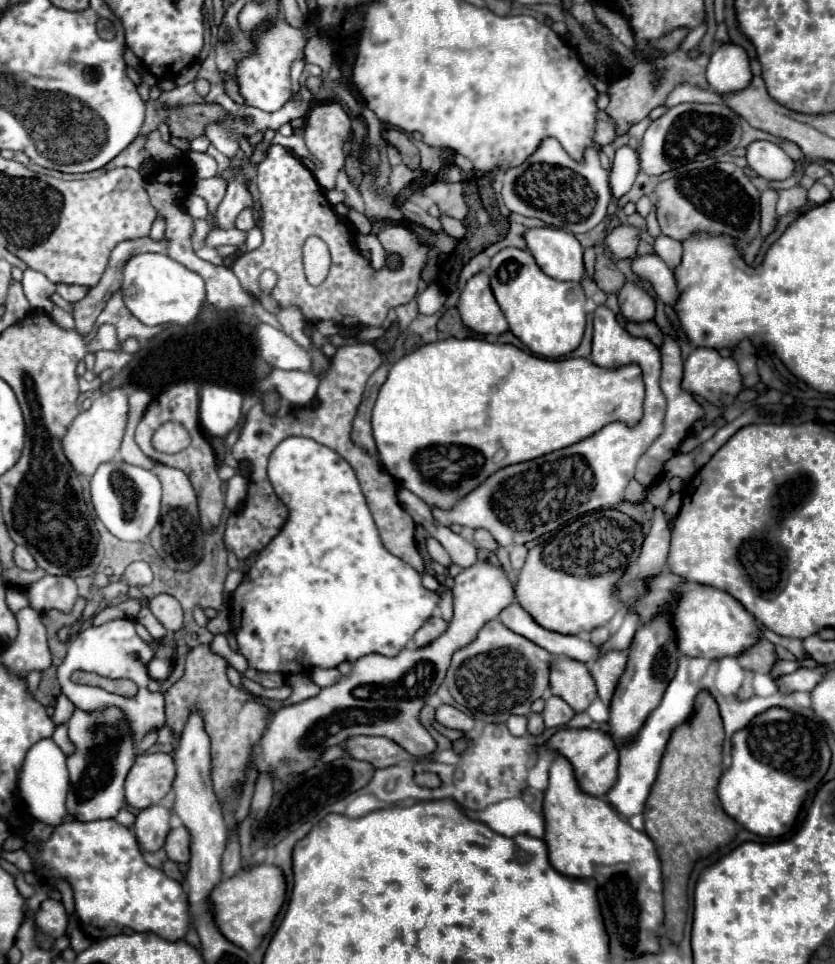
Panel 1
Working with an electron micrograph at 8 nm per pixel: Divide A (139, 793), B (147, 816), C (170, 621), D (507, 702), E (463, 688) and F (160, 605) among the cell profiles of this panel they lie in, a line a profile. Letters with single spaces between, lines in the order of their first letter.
A
B
C F
D E

